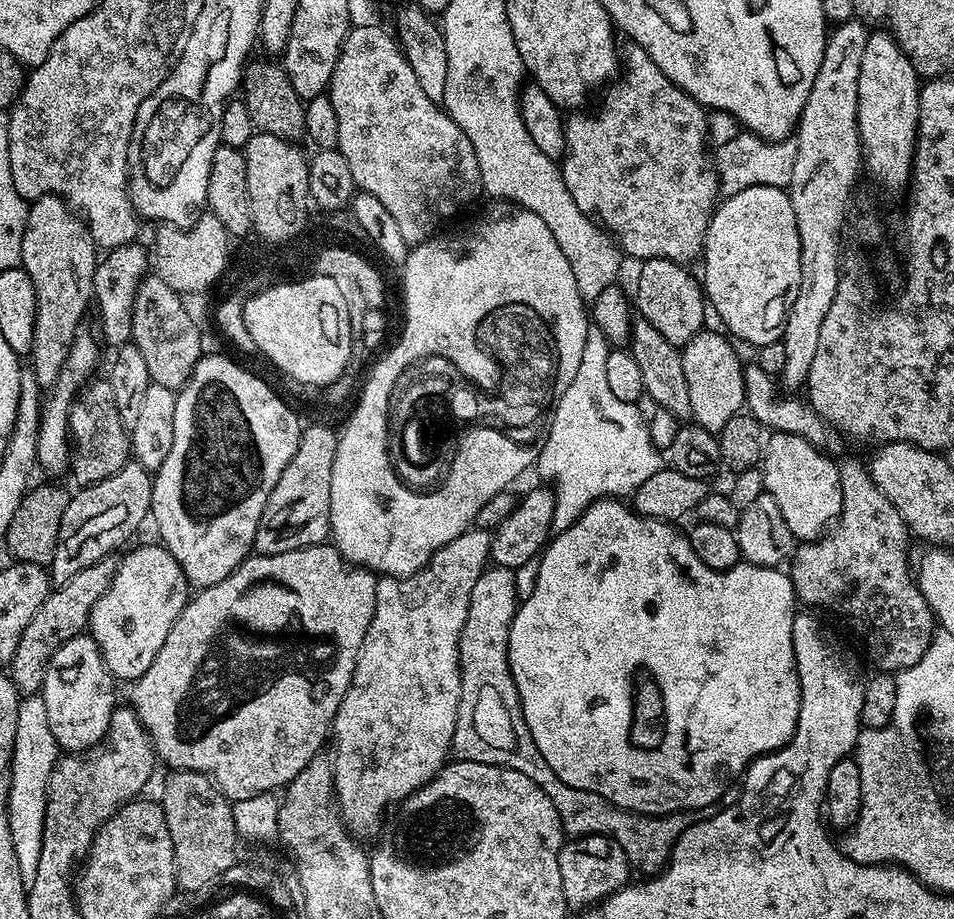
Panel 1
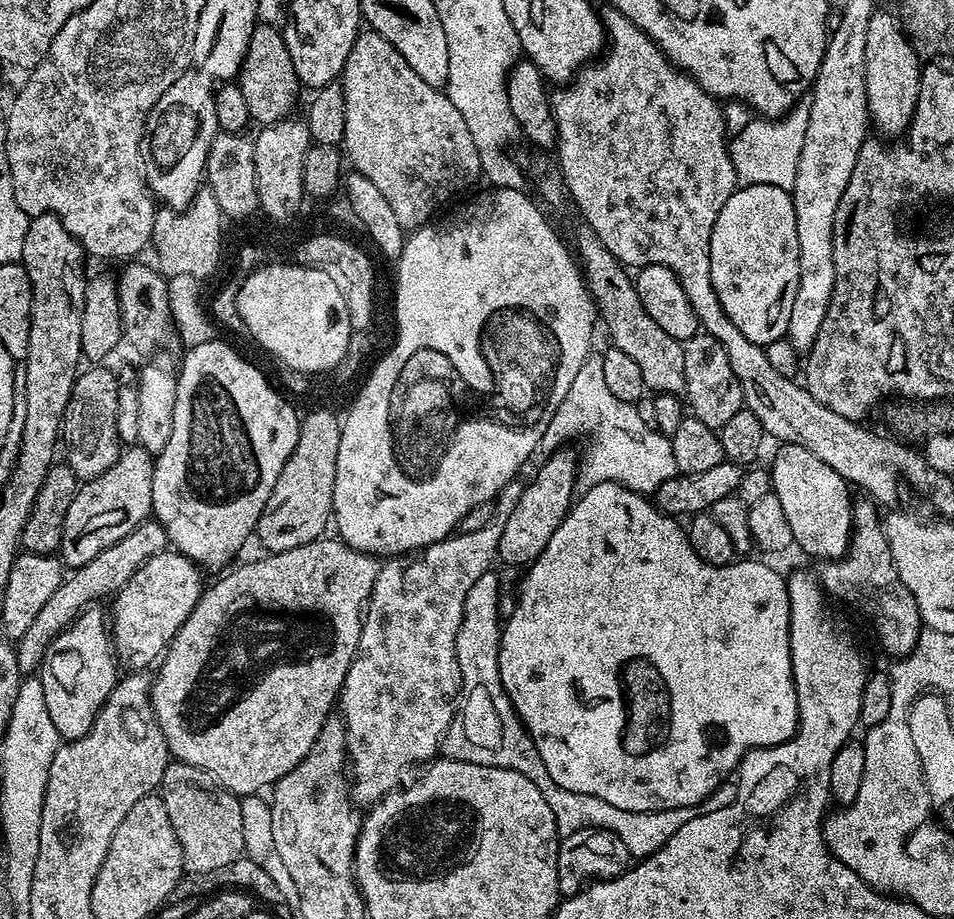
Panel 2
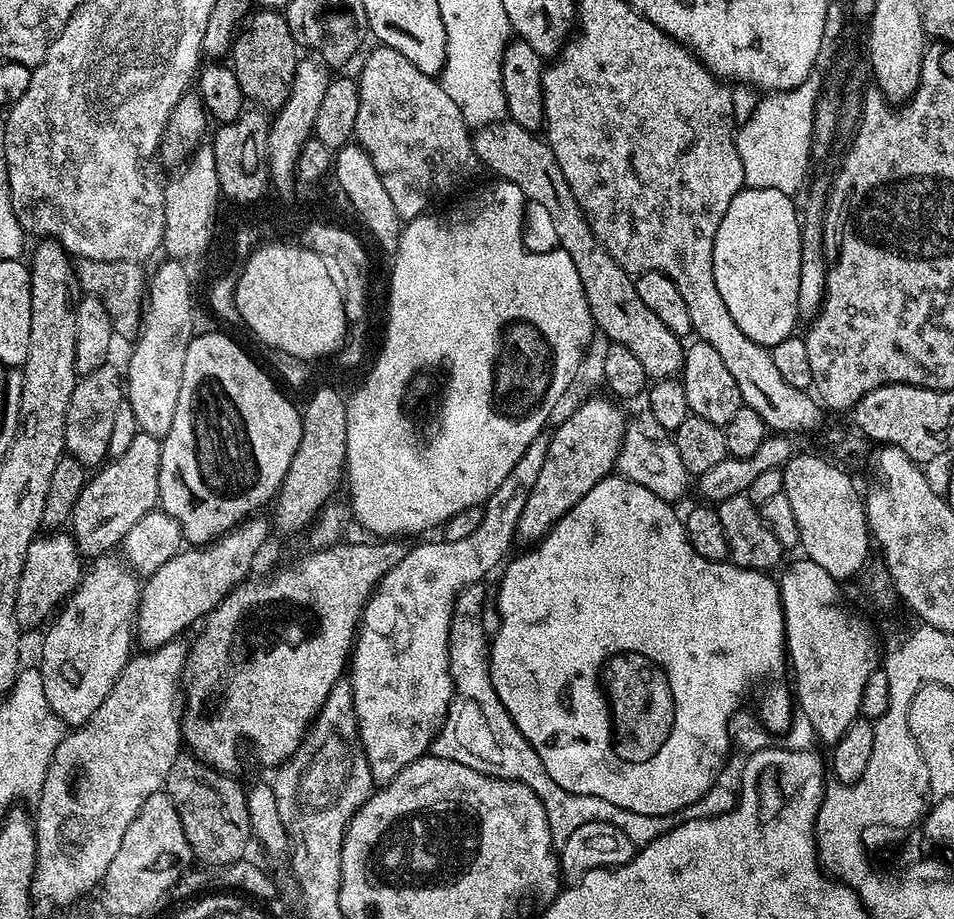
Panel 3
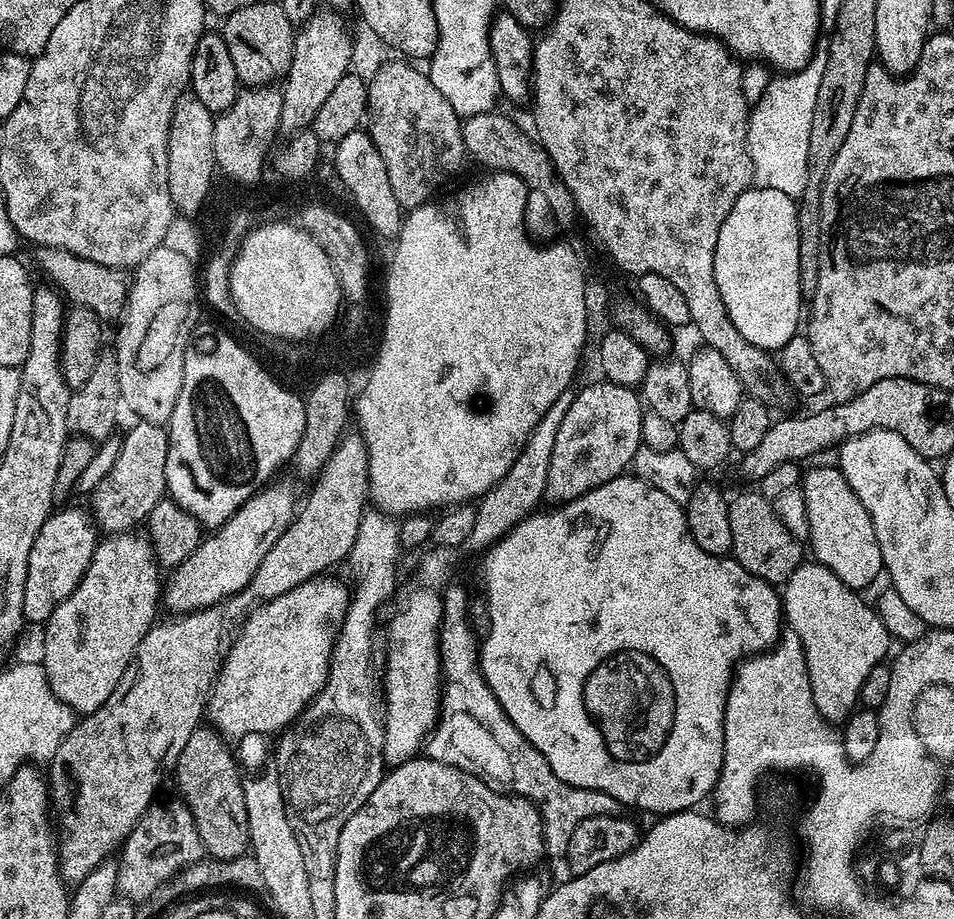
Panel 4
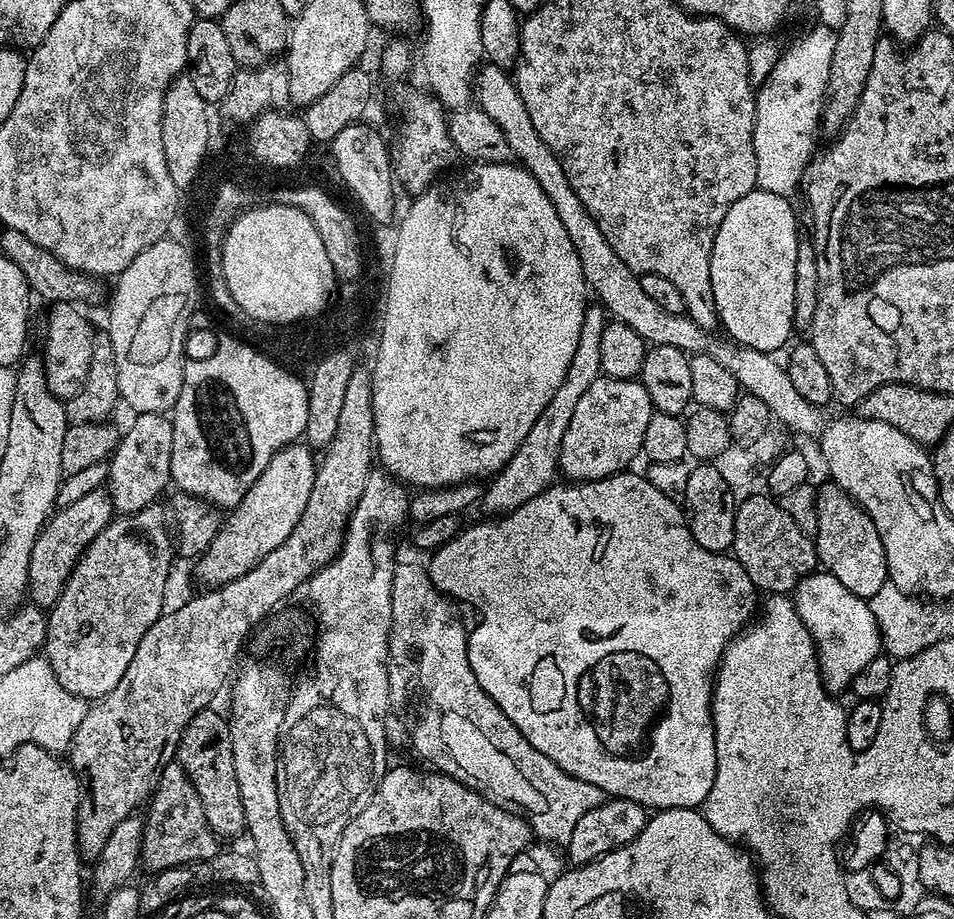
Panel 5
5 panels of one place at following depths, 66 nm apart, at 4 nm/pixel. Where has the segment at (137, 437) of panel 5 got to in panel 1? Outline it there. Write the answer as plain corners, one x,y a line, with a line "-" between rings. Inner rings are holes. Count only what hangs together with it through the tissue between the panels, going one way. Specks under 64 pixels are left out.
129,462
118,474
106,478
106,482
98,482
89,488
80,488
79,491
69,499
66,506
66,514
62,514
62,526
58,530
58,546
54,550
54,558
50,565
50,580
53,585
59,586
70,582
74,574
86,570
86,566
94,566
102,558
113,555
117,550
123,549
128,539
140,528
140,523
150,516
152,507
152,482
153,473
145,470
142,465

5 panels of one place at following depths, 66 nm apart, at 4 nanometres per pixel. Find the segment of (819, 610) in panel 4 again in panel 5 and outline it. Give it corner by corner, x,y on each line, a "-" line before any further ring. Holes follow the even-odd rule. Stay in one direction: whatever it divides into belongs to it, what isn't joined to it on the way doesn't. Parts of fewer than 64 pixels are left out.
817,570
802,578
794,593
794,603
816,644
825,688
833,694
839,694
843,688
845,691
858,670
882,652
880,627
872,613
871,603
858,598
858,594
850,594
850,590
846,590
846,586
842,586
842,582
827,570

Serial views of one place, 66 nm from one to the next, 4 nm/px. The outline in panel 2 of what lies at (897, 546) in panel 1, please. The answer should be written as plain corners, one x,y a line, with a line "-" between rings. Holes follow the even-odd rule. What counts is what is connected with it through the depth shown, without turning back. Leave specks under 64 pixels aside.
857,499
852,506
854,531
848,551
838,560
829,560
819,565
818,579
820,586
833,601
836,599
841,600
844,604
849,604
858,615
865,616
868,619
868,624
872,627
872,632
876,635
876,640
880,643
880,648
886,655
892,656
891,658
909,656
914,650
922,631
918,602
914,602
914,594
910,594
910,590
906,590
906,586
894,566
894,558
888,549
888,539
884,533
881,513
876,513
878,511
877,505
871,499
860,499
864,500

